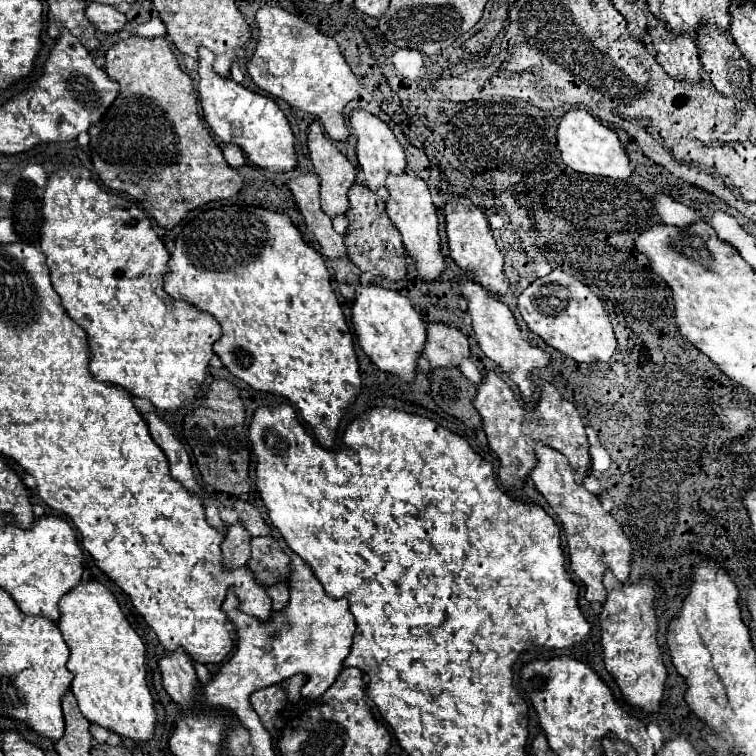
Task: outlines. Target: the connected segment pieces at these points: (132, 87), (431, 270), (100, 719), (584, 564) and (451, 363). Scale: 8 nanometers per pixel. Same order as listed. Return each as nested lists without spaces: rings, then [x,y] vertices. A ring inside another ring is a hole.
[[[131,37],[113,45],[105,55],[105,71],[109,79],[117,81],[121,95],[115,99],[107,115],[99,125],[93,125],[91,135],[91,161],[97,177],[113,193],[127,193],[141,203],[163,229],[173,229],[185,215],[197,207],[213,201],[231,199],[243,187],[243,177],[237,169],[231,169],[219,145],[213,141],[205,121],[199,115],[199,99],[193,81],[179,69],[175,55],[165,39],[141,39]]]
[[[403,173],[399,177],[389,175],[387,177],[387,189],[391,193],[391,199],[387,201],[387,213],[393,221],[393,225],[397,227],[397,231],[401,233],[407,257],[411,257],[415,261],[415,267],[417,267],[419,277],[423,281],[429,281],[429,283],[439,281],[439,277],[445,269],[445,263],[443,263],[443,255],[439,251],[437,209],[431,201],[427,183],[415,175],[411,175],[411,173]]]
[[[85,581],[59,601],[59,629],[71,651],[67,669],[73,673],[71,691],[85,719],[111,733],[145,743],[155,733],[153,697],[147,687],[145,645],[121,613],[113,593],[99,581]]]
[[[537,445],[537,467],[533,469],[533,483],[535,489],[545,497],[549,507],[559,517],[563,531],[567,535],[567,547],[569,547],[569,559],[571,569],[575,575],[585,583],[585,599],[589,603],[597,601],[603,603],[607,597],[607,591],[603,587],[603,575],[605,571],[613,571],[613,575],[619,579],[619,583],[629,581],[631,573],[631,543],[625,537],[623,529],[617,525],[617,521],[601,507],[601,501],[589,493],[583,485],[577,485],[573,479],[573,471],[567,463],[567,457],[553,451],[551,447]]]
[[[429,323],[423,357],[429,361],[431,369],[459,367],[461,359],[469,357],[467,337],[449,325]]]

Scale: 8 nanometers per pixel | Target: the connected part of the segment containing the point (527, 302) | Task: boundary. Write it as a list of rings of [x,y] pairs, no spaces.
[[[553,269],[547,277],[533,281],[517,301],[527,327],[559,353],[579,363],[607,363],[615,353],[617,341],[603,303],[573,275]]]

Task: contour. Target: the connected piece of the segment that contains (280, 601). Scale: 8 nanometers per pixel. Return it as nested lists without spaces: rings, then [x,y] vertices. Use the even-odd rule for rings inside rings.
[[[275,585],[267,589],[269,597],[273,599],[273,611],[283,611],[289,603],[289,591],[285,589],[285,585]]]

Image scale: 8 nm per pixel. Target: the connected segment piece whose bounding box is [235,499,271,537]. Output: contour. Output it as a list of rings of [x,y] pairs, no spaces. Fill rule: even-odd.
[[[237,499],[235,501],[235,511],[239,513],[239,521],[245,525],[245,529],[257,537],[257,535],[269,535],[271,533],[271,527],[265,523],[263,515],[257,511],[255,505],[251,505],[249,501],[241,501]]]

